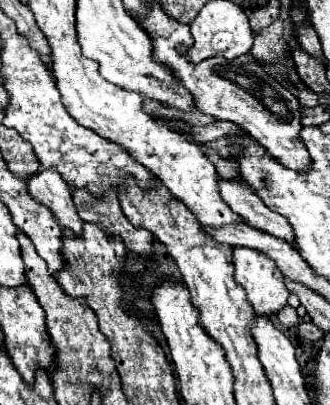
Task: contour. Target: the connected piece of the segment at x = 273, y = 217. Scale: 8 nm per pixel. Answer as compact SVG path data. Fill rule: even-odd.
M219 177L219 193L221 199L231 207L231 211L245 221L245 225L279 237L295 247L295 233L287 219L265 207L265 203L247 185Z

